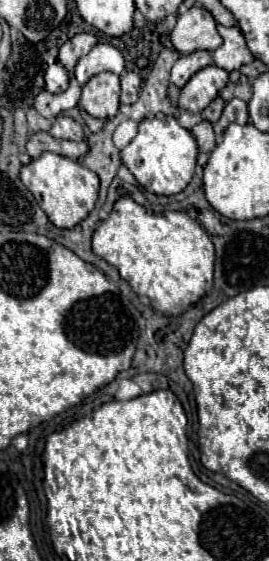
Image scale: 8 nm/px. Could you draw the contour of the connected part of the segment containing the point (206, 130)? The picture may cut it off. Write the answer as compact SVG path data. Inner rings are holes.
M200 122L192 128L192 136L196 138L196 144L200 152L210 152L216 146L216 136L210 122Z

